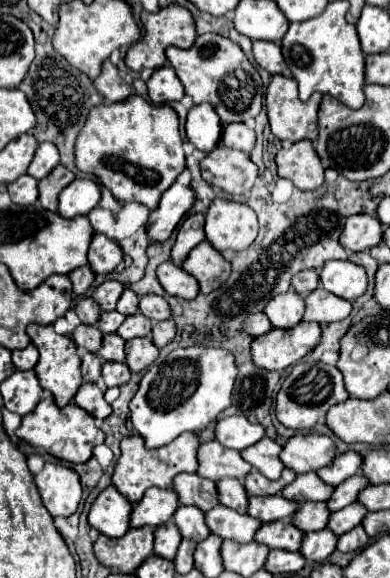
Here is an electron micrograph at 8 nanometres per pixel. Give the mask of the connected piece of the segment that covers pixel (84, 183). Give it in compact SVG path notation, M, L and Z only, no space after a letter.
M76 178L68 188L60 192L58 212L64 218L84 216L100 202L100 186L88 178Z

